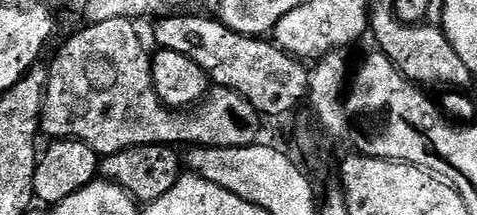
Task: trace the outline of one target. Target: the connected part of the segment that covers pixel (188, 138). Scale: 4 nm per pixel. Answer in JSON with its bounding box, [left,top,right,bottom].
[41,17,262,158]

